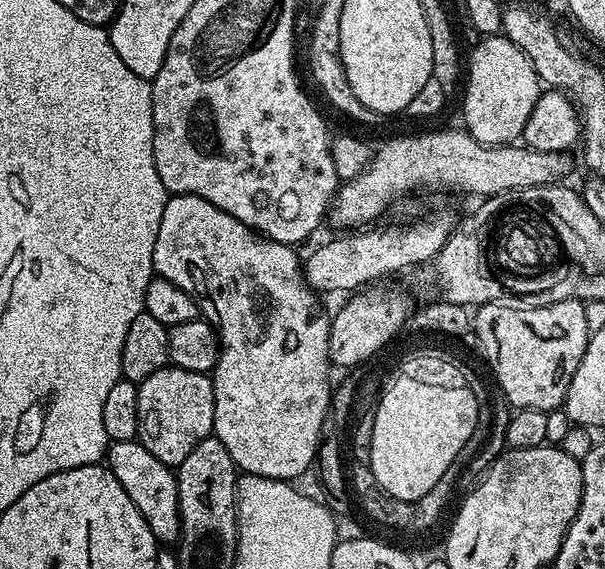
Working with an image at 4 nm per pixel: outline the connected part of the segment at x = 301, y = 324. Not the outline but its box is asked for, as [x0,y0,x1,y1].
[153,194,333,480]

